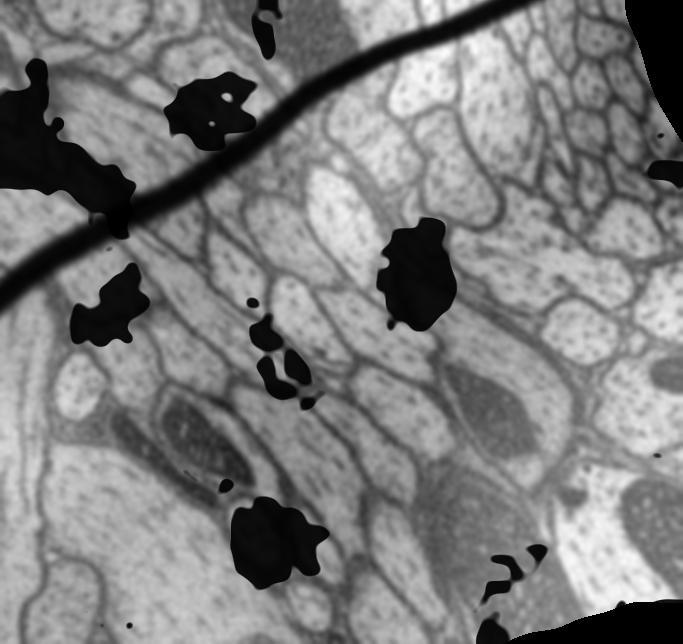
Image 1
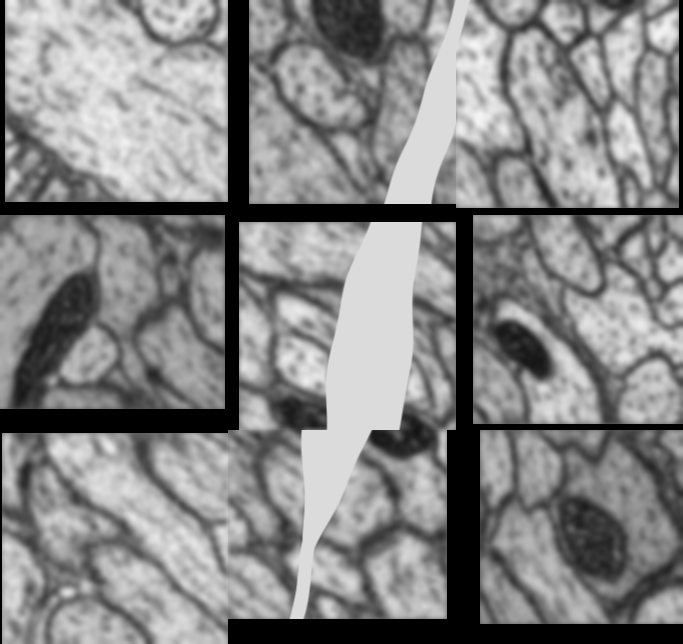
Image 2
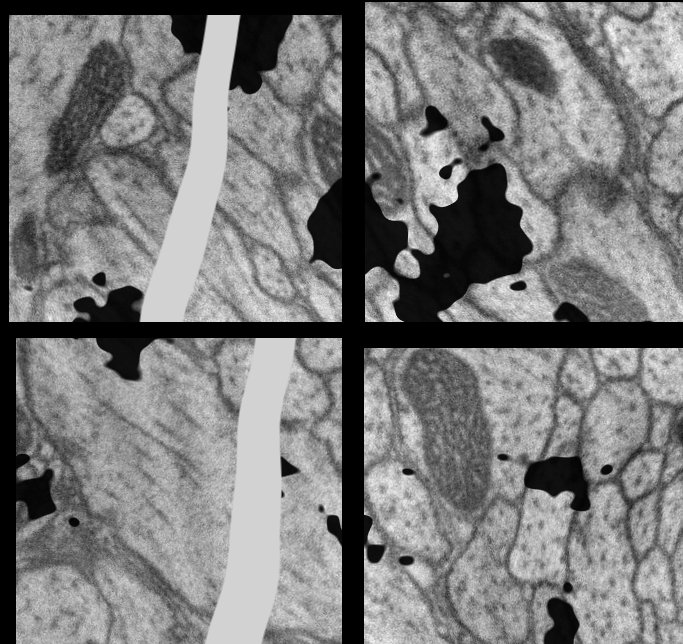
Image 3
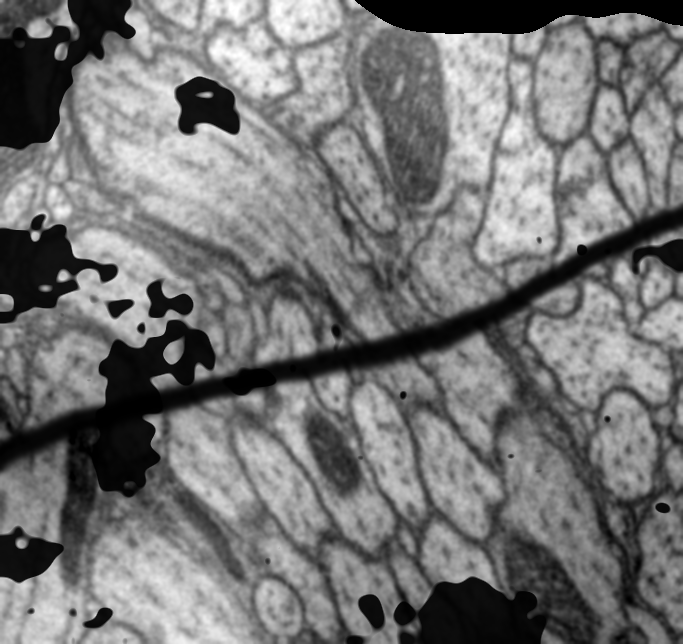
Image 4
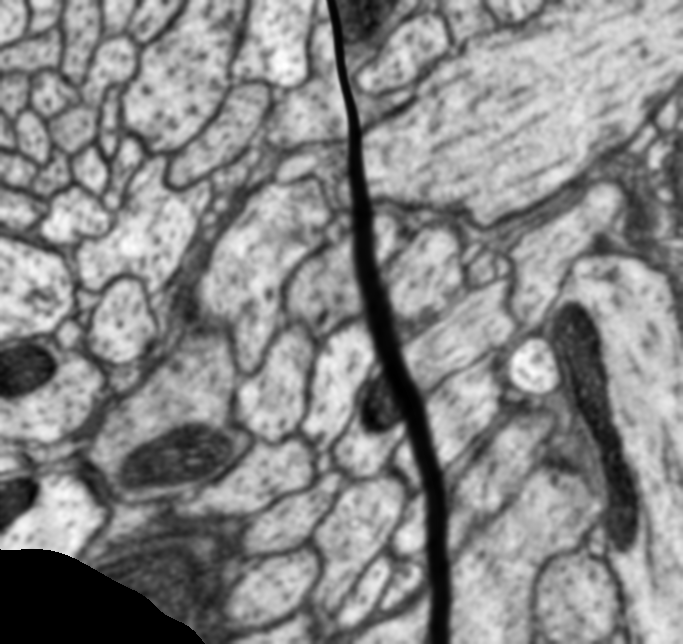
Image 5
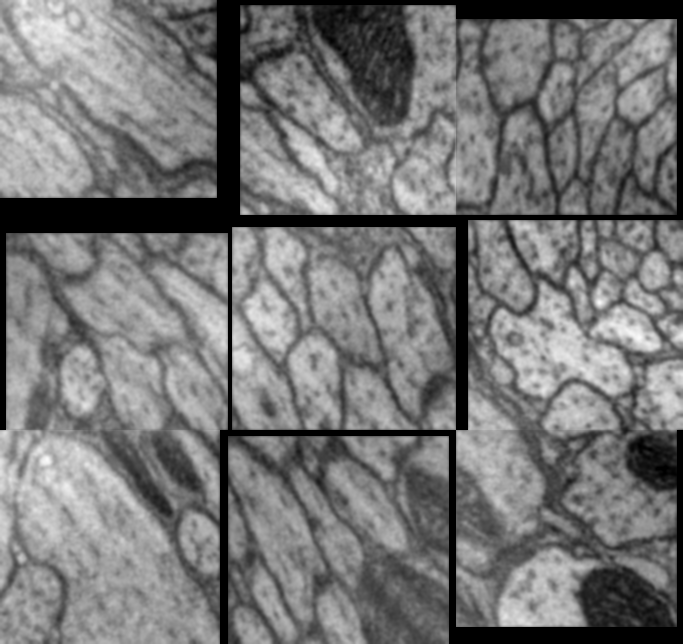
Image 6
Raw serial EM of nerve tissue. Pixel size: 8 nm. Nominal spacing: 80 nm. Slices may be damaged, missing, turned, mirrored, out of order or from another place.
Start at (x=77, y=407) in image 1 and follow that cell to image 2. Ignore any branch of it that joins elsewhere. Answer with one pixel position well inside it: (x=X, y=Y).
(x=92, y=354)

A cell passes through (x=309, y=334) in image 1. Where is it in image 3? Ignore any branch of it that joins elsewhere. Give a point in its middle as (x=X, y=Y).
(x=444, y=197)

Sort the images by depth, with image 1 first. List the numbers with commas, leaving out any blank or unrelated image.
1, 6, 4, 5, 3, 2

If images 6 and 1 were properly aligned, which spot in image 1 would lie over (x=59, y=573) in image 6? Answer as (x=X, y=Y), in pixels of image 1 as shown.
(x=99, y=563)

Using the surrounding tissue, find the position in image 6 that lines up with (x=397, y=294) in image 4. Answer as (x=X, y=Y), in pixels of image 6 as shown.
(x=373, y=208)

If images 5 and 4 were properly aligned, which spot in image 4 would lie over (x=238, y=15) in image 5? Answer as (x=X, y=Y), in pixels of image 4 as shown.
(x=562, y=172)

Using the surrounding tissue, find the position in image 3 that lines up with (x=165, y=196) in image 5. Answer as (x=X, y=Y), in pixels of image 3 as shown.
(x=650, y=29)

